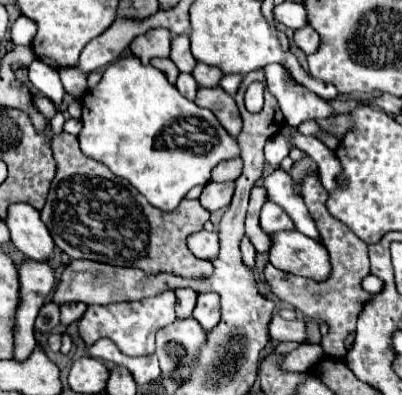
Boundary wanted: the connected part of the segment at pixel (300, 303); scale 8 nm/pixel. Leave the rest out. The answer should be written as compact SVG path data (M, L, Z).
M310 174L304 178L302 194L304 194L304 202L306 202L306 206L308 206L308 210L310 210L310 214L312 214L312 218L320 230L322 242L324 242L326 250L330 252L330 264L332 264L330 280L314 282L310 278L286 274L286 272L274 268L272 264L268 264L264 270L266 280L280 300L292 304L296 310L300 310L308 318L326 322L330 326L330 336L322 338L322 348L328 356L344 358L346 356L344 342L346 342L348 334L354 332L354 328L356 328L356 320L358 320L358 312L362 312L362 304L366 304L366 300L370 300L370 294L362 288L364 276L370 274L368 246L350 228L346 228L340 220L336 220L330 212L326 212L328 192L322 188L318 174Z

